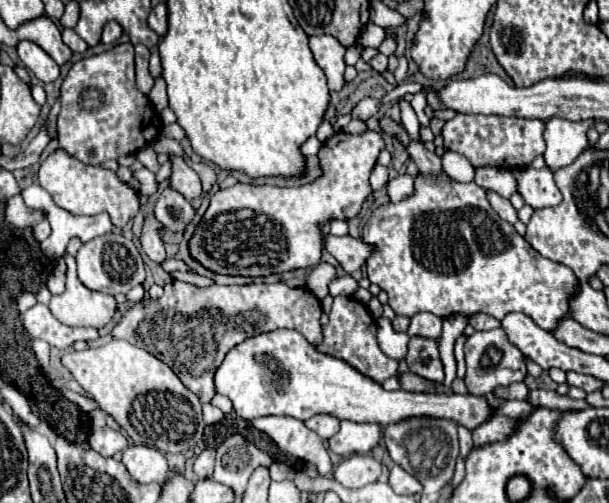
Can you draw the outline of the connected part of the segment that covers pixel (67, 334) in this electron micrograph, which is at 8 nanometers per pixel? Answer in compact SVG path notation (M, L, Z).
M35 304L23 314L23 326L31 338L45 340L55 348L69 348L77 340L99 340L99 332L95 328L71 328L53 318L45 304Z

